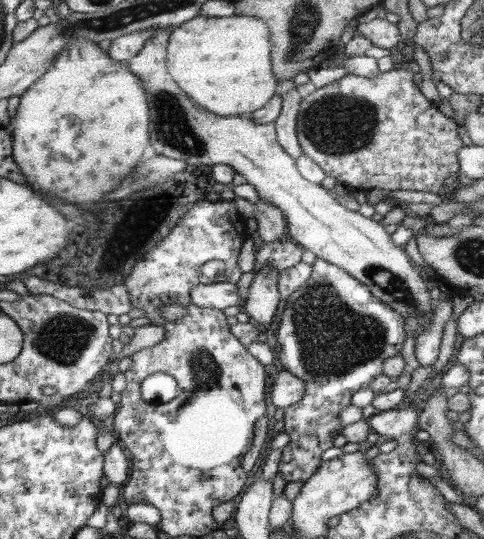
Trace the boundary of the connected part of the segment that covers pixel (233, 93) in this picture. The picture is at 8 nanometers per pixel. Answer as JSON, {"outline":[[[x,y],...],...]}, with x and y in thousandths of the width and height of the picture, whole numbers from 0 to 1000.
{"outline":[[[407,30],[357,52],[347,74],[345,128],[382,173],[457,217],[502,215],[545,200],[576,171],[562,122],[562,58],[531,32]]]}

